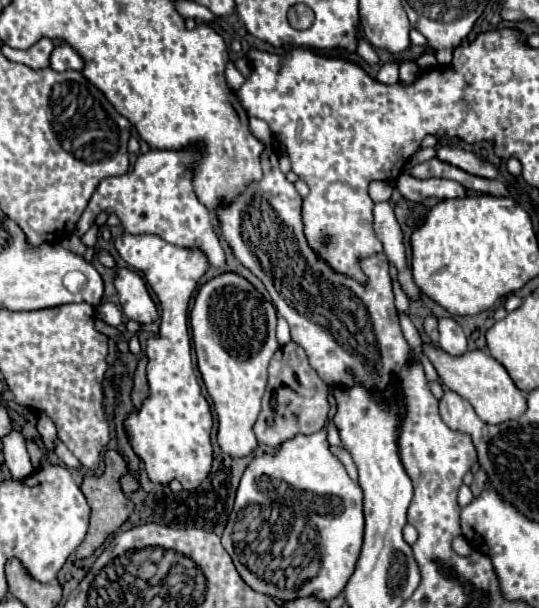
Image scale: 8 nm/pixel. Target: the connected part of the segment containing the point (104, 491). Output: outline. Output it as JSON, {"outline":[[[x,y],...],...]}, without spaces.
{"outline":[[[106,450],[104,464],[106,464],[106,468],[104,468],[102,476],[84,476],[82,478],[82,484],[80,484],[80,490],[86,496],[92,512],[90,512],[90,528],[88,528],[88,534],[86,534],[84,542],[82,542],[82,546],[78,546],[78,550],[76,550],[76,556],[78,558],[90,558],[94,554],[94,550],[98,546],[102,546],[106,542],[106,538],[110,534],[114,534],[128,520],[130,512],[134,510],[134,504],[122,494],[120,484],[118,484],[118,478],[126,472],[124,458],[116,450]]]}

